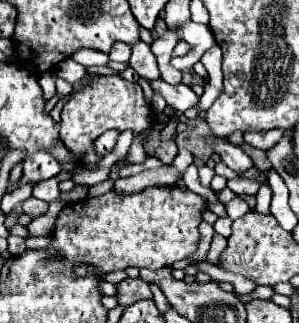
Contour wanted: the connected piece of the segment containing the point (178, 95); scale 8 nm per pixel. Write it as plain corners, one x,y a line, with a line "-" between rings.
150,80
150,84
152,84
152,90
154,90
154,92
162,94
164,100
166,100
168,104
172,104
172,106
174,106
176,110
180,110
180,112
186,112
188,108
196,108
196,106
198,106
198,96
196,96
196,94
192,92
192,88
186,86
186,84
170,86
170,84
162,82
162,80

